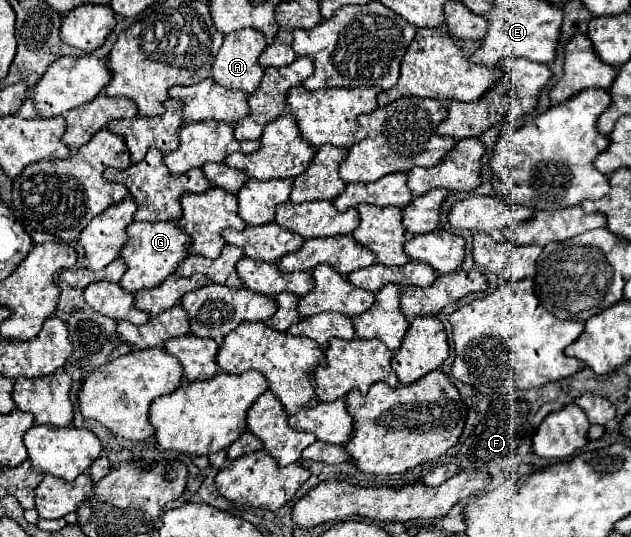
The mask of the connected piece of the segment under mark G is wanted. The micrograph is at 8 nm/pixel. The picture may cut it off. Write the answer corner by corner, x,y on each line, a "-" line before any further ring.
132,222
126,228
126,236
128,240
120,250
120,258
128,270
118,284
128,292
138,292
142,288
154,288
162,284
170,274
174,274
178,262
188,256
186,246
190,238
180,232
176,222

